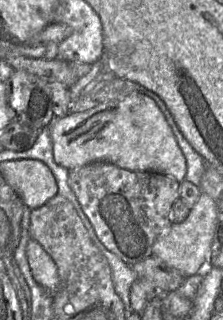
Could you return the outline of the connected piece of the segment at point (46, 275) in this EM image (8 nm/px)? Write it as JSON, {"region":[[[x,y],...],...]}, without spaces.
{"region":[[[32,239],[27,243],[26,256],[34,280],[53,296],[59,286],[54,260],[38,242]]]}

